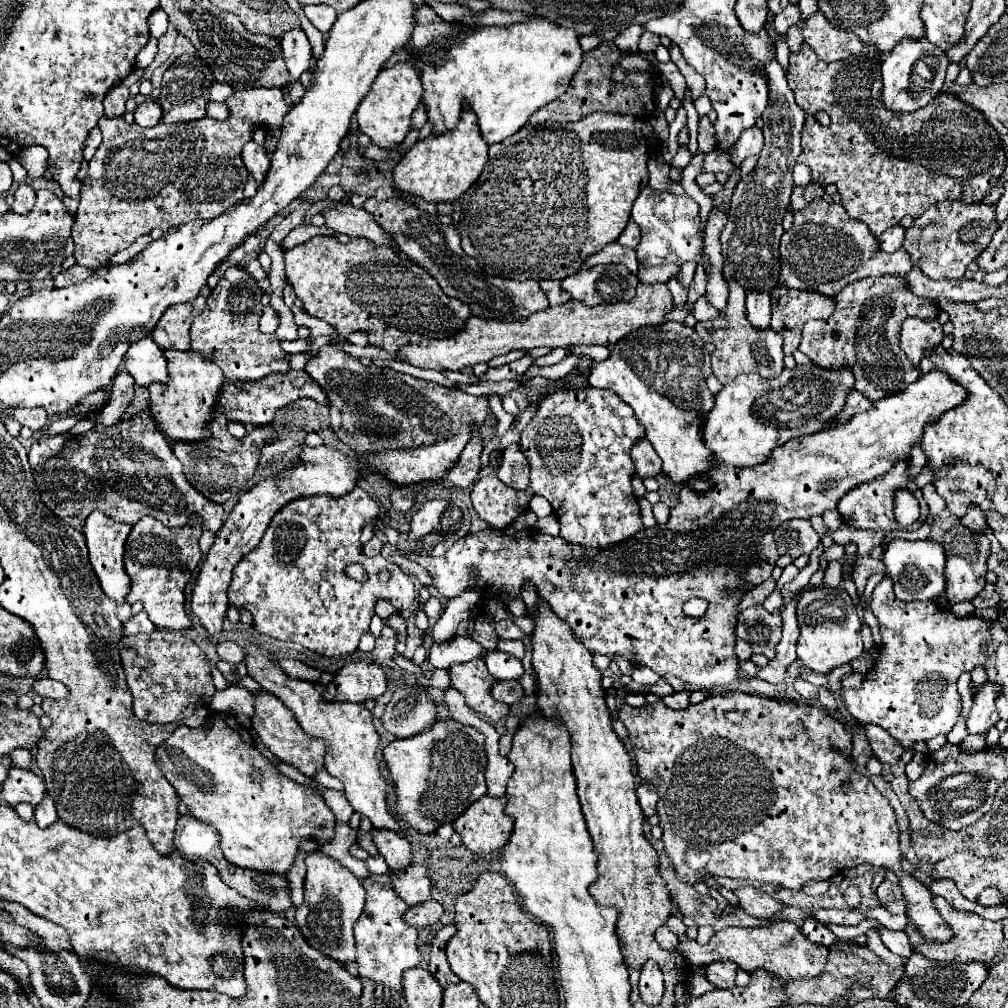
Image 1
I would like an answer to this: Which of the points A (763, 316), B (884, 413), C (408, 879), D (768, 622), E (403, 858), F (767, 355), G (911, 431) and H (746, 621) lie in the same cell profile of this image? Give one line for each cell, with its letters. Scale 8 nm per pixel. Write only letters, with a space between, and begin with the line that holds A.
A
B G
C
D H
E
F

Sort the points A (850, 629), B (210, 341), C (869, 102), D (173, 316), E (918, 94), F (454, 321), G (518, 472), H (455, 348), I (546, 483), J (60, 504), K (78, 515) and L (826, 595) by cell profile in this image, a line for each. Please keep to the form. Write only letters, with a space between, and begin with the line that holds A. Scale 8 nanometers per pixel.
A L
B
C
D
E
F
G
H
I
J K

